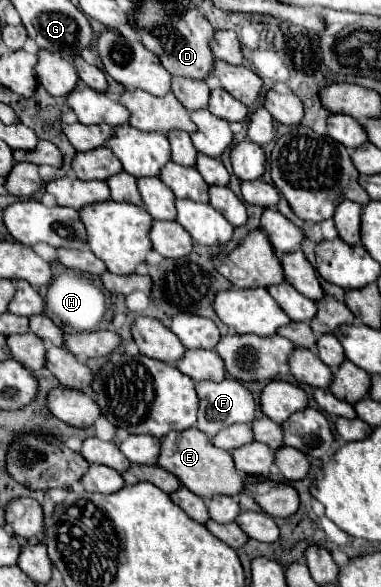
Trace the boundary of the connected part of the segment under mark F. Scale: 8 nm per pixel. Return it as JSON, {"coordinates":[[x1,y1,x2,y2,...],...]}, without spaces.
{"coordinates":[[223,379,223,383,201,381,197,383,197,395,201,399,197,429,217,435,223,427,235,423,253,423,257,419,257,405,249,389,235,379]]}

